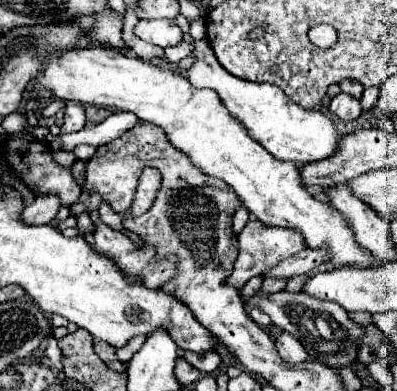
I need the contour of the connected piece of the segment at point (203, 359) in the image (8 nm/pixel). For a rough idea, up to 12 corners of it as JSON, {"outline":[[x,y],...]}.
{"outline":[[215,350],[183,352],[201,372],[213,372],[221,358]]}

